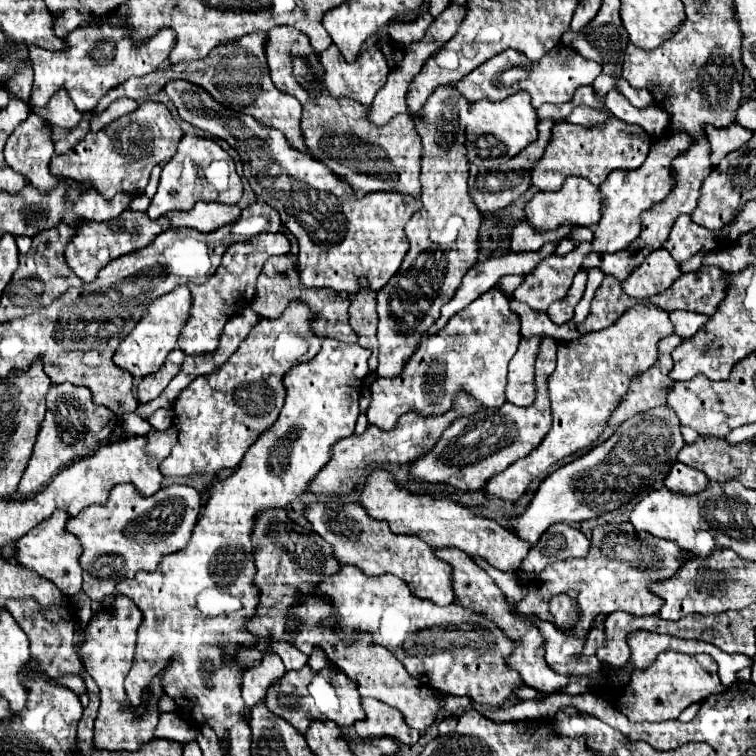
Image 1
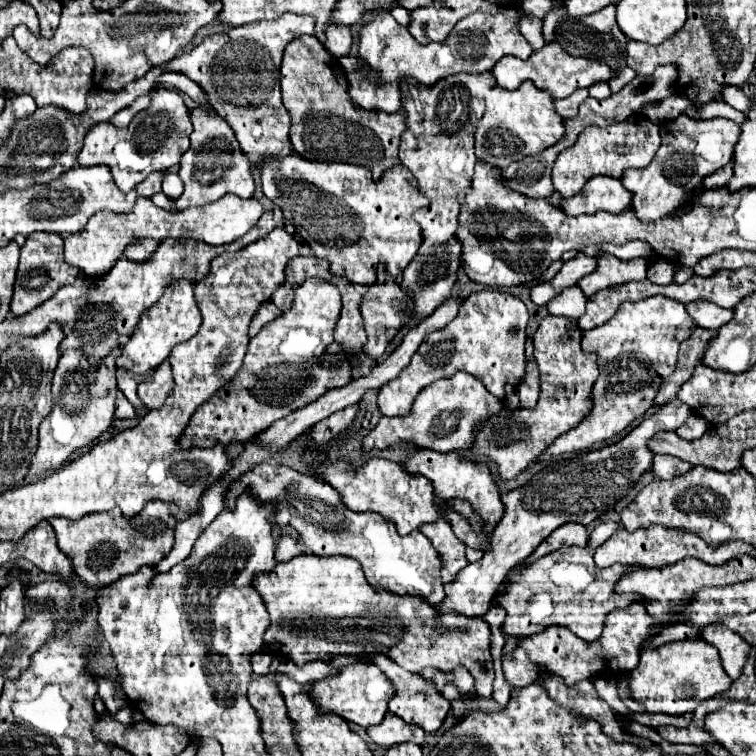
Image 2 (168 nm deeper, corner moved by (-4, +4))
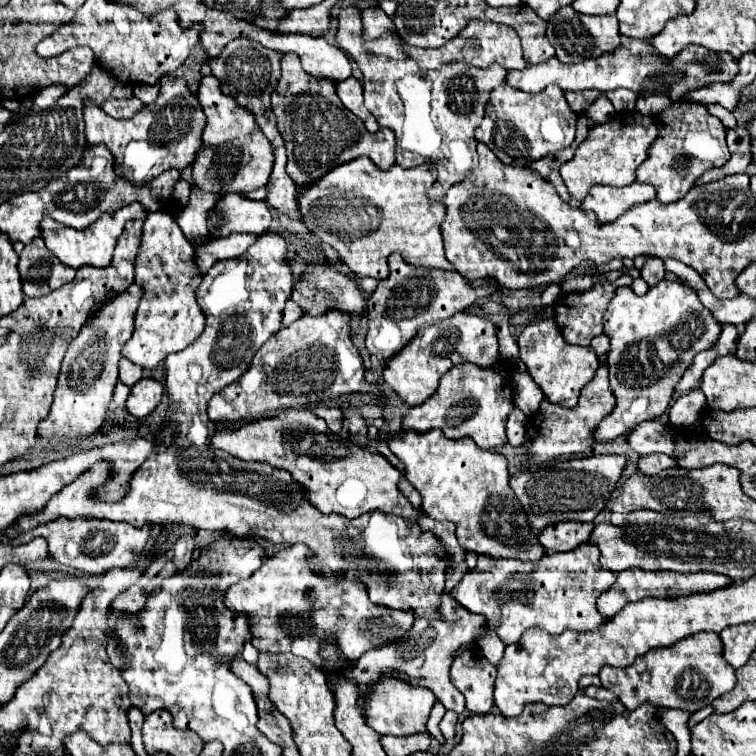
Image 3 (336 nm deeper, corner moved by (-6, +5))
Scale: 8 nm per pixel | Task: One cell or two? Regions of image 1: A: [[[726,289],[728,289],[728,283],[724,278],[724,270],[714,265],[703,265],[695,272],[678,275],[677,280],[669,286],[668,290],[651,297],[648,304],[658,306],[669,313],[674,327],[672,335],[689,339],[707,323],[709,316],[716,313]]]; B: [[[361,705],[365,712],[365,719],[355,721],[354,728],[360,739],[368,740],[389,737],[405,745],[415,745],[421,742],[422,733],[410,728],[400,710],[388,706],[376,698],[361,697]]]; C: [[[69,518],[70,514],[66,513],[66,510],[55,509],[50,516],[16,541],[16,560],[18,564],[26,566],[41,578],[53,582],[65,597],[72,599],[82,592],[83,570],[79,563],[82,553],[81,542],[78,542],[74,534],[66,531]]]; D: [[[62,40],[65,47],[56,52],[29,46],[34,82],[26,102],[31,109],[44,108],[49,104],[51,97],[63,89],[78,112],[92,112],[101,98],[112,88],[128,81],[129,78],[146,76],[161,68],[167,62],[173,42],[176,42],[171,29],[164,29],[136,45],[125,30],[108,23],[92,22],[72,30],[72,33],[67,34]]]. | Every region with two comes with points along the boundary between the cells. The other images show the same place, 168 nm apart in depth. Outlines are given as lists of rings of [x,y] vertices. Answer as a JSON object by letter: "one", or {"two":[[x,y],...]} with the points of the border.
{"A":{"two":[[669,313],[676,310],[687,310],[703,313],[707,317]]},"B":"one","C":"one","D":"one"}

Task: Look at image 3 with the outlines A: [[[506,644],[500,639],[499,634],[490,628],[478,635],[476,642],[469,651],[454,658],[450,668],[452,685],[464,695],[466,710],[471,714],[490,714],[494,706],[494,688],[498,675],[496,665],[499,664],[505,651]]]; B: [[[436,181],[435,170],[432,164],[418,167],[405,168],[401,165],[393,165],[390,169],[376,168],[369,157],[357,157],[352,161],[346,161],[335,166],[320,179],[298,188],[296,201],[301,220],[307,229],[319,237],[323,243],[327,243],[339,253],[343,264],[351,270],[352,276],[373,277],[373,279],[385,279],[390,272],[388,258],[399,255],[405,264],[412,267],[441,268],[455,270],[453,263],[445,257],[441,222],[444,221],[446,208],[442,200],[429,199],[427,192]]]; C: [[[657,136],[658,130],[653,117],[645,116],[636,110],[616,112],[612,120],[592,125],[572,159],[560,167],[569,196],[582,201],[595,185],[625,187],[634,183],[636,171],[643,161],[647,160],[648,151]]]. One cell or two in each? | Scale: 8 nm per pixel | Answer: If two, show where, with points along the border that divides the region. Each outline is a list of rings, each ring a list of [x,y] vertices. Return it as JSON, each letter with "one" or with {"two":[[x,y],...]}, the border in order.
{"A":{"two":[[475,643],[479,651],[495,666]]},"B":"one","C":"one"}

